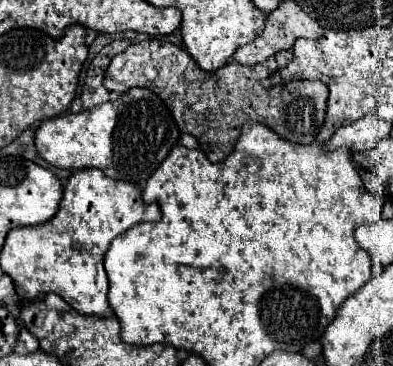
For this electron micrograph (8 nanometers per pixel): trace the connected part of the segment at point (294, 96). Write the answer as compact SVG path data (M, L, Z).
M150 38L150 40L128 46L124 52L120 52L112 58L112 62L106 70L106 76L104 76L104 86L108 90L120 92L120 94L128 92L134 86L148 88L148 90L156 92L164 100L164 104L170 108L180 130L186 134L192 134L200 142L200 148L204 150L208 160L222 162L226 158L226 154L232 152L232 138L236 140L240 136L240 126L246 120L262 122L268 128L272 128L278 136L282 136L284 140L290 140L290 142L298 142L298 144L312 144L314 142L314 138L324 122L328 86L320 80L292 80L288 84L272 86L272 88L264 88L260 84L262 78L274 74L278 68L288 66L288 62L292 62L292 58L294 58L292 50L284 50L284 52L278 52L256 66L244 66L238 62L230 62L216 72L204 72L204 70L200 70L200 66L196 66L192 56L184 48L180 48L172 42L162 42L158 38Z

